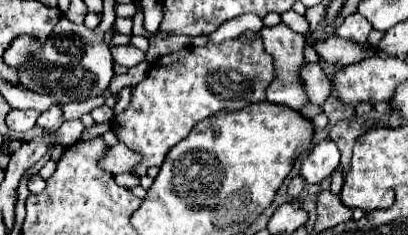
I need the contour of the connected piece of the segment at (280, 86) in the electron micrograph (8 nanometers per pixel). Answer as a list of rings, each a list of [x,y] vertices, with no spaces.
[[[283,22],[271,28],[263,28],[261,30],[261,38],[263,38],[263,46],[269,46],[269,54],[275,60],[275,78],[273,82],[267,86],[267,100],[269,102],[277,102],[277,104],[285,104],[293,110],[301,110],[309,100],[307,94],[303,90],[303,82],[301,82],[301,68],[305,66],[305,38],[297,32],[293,32],[289,26],[285,26]]]

